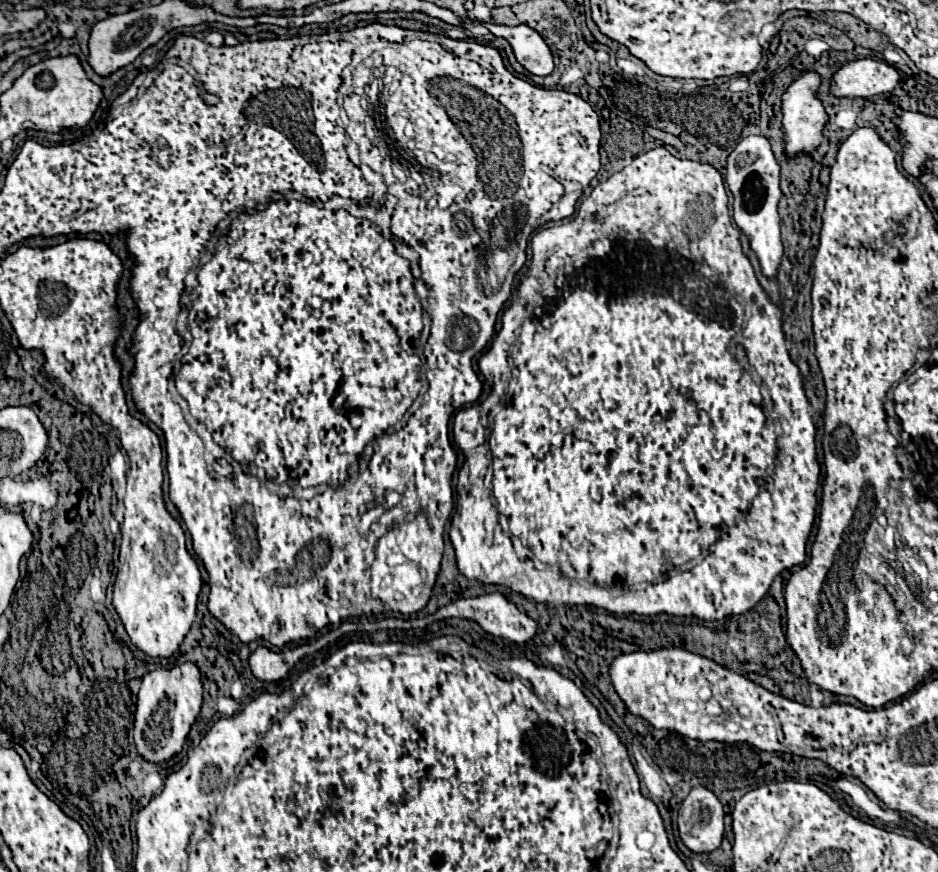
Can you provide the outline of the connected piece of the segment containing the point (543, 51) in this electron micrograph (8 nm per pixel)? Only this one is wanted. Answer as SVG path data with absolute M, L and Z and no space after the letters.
M485 23L485 26L495 36L501 36L511 44L517 60L531 74L549 76L553 72L555 68L553 54L537 30L529 28L527 24L505 26L505 24Z

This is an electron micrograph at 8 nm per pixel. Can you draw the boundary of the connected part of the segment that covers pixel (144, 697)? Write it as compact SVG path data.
M183 662L173 668L159 668L147 672L137 694L133 738L137 752L149 762L163 762L175 756L189 734L203 704L201 670L193 662Z

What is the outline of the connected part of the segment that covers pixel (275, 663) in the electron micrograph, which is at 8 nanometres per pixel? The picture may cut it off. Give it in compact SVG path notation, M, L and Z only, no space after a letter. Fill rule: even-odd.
M259 646L251 658L249 658L249 666L251 666L251 672L259 678L259 680L265 680L265 682L271 682L271 680L281 680L287 676L289 668L285 664L285 658L281 652L273 652L265 646Z

